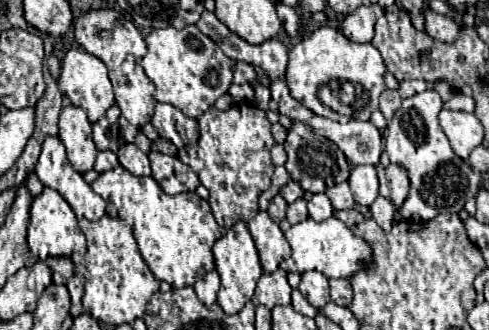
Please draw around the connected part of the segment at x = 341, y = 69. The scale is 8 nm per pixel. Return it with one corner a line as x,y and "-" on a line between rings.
321,26
319,30
315,30
307,38
303,38
289,52
289,66
285,72
285,82
291,88
291,96
295,100
299,100
311,112
325,116
325,118
331,118
331,120
337,120
337,112
331,112
331,108
321,104
321,100
317,98
319,86
327,84
329,80
349,80
353,84
361,84
367,90
369,102
362,110
355,112
352,116
339,117
338,120
341,123
347,123
352,118
361,121
370,119
372,112
379,104
381,92
385,90
383,74
385,74
385,64
383,64
383,58
375,46
371,46
369,42
365,42
365,44
353,42
347,36
343,36
339,30
335,30
331,26

